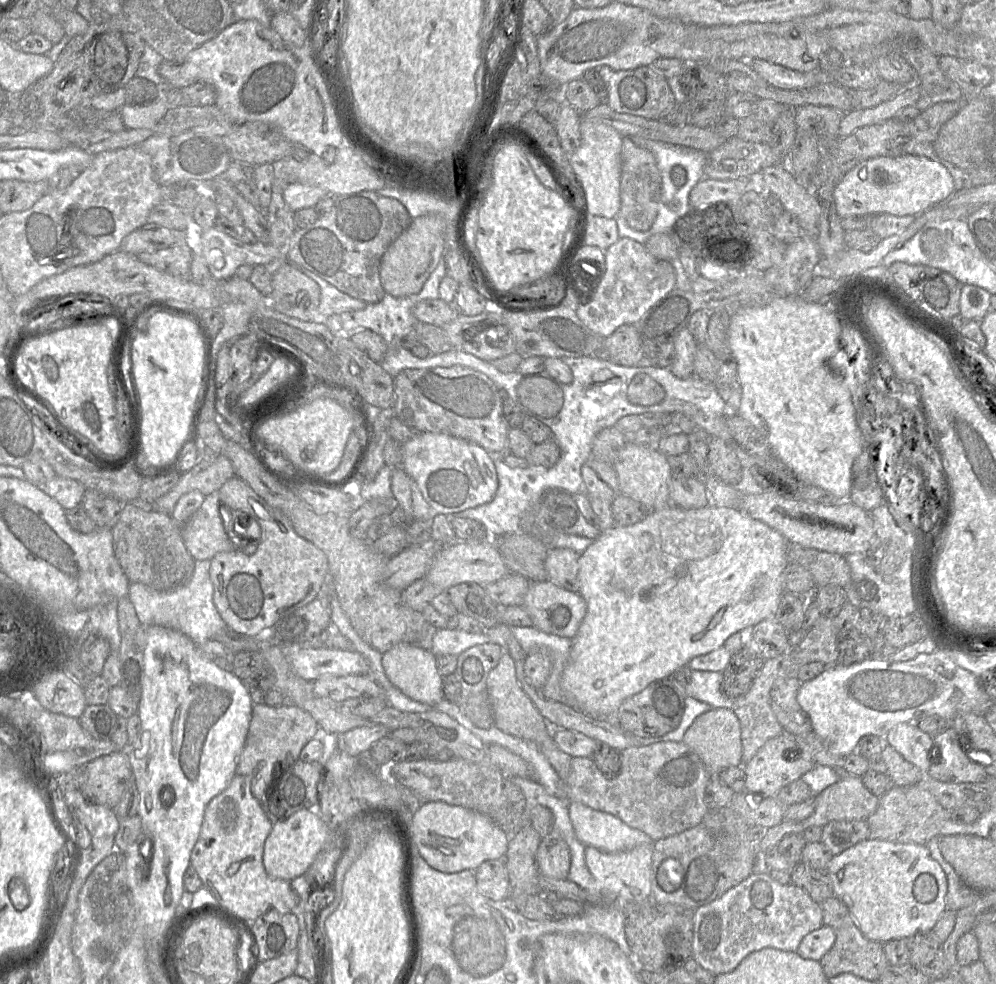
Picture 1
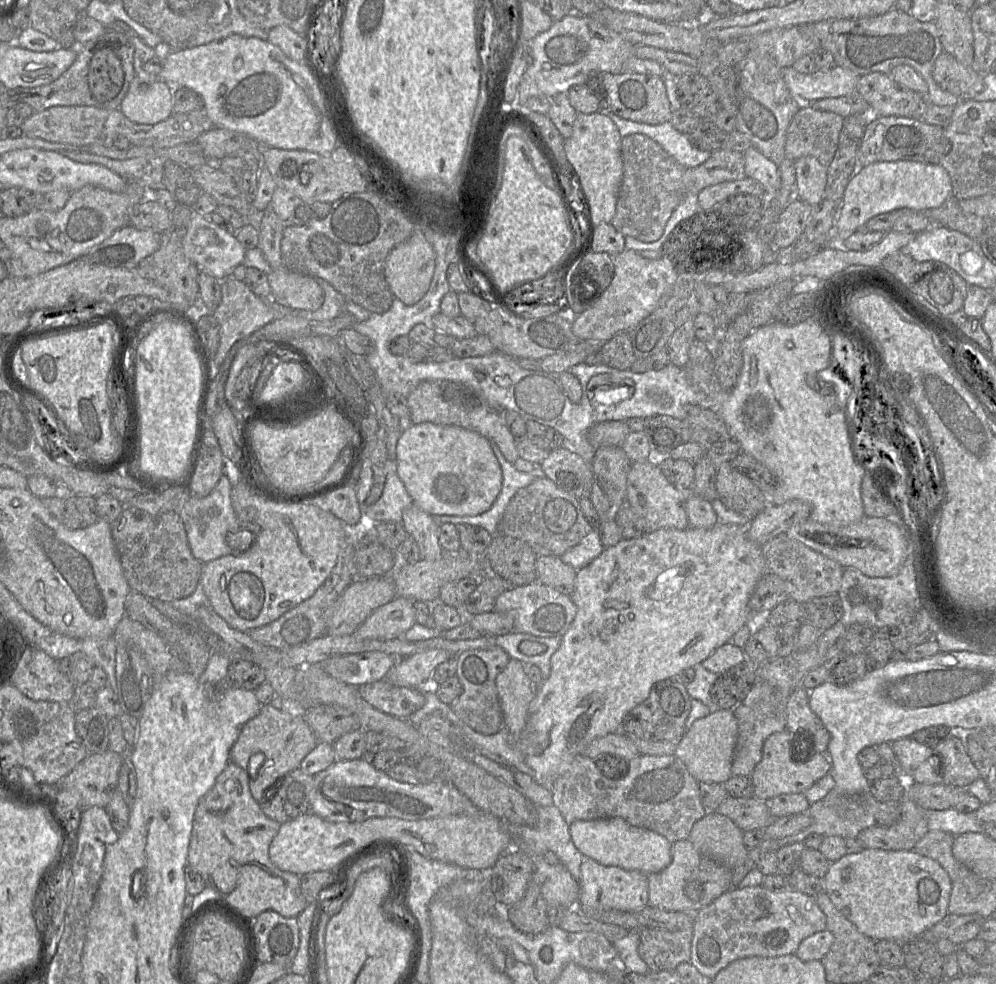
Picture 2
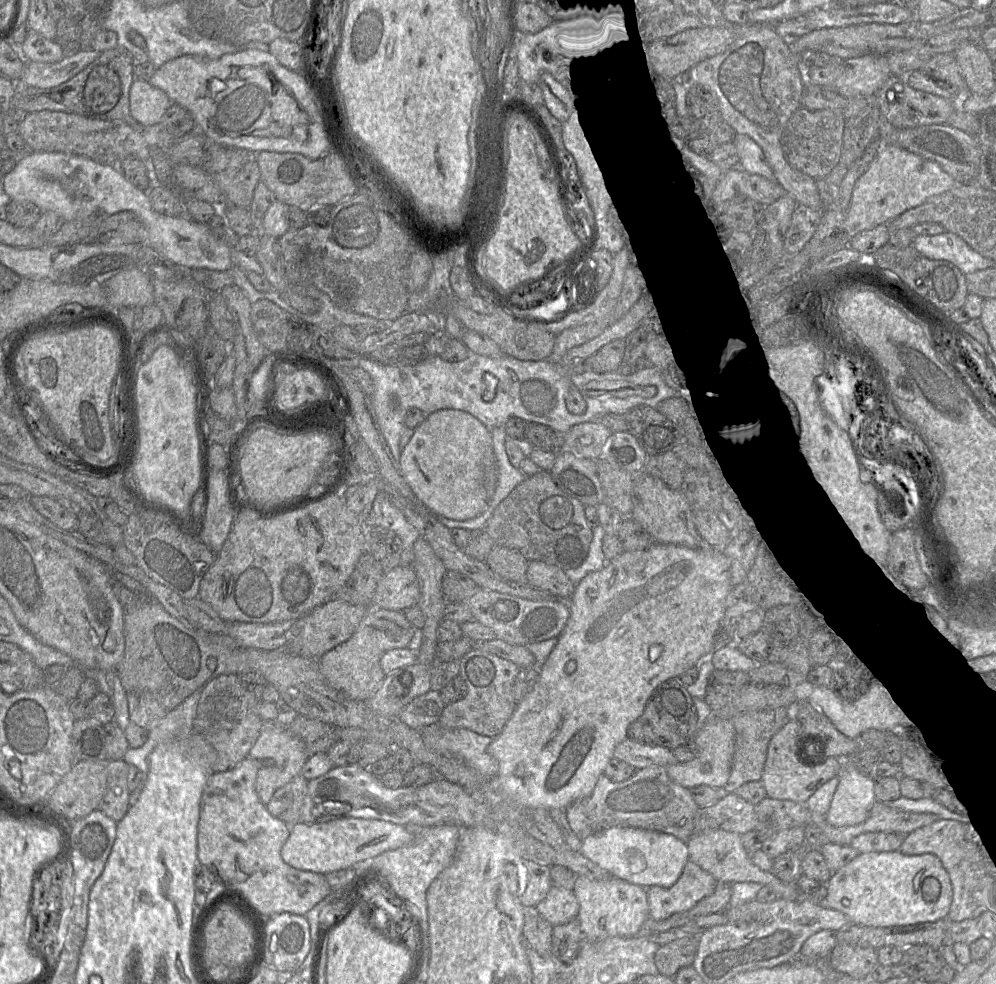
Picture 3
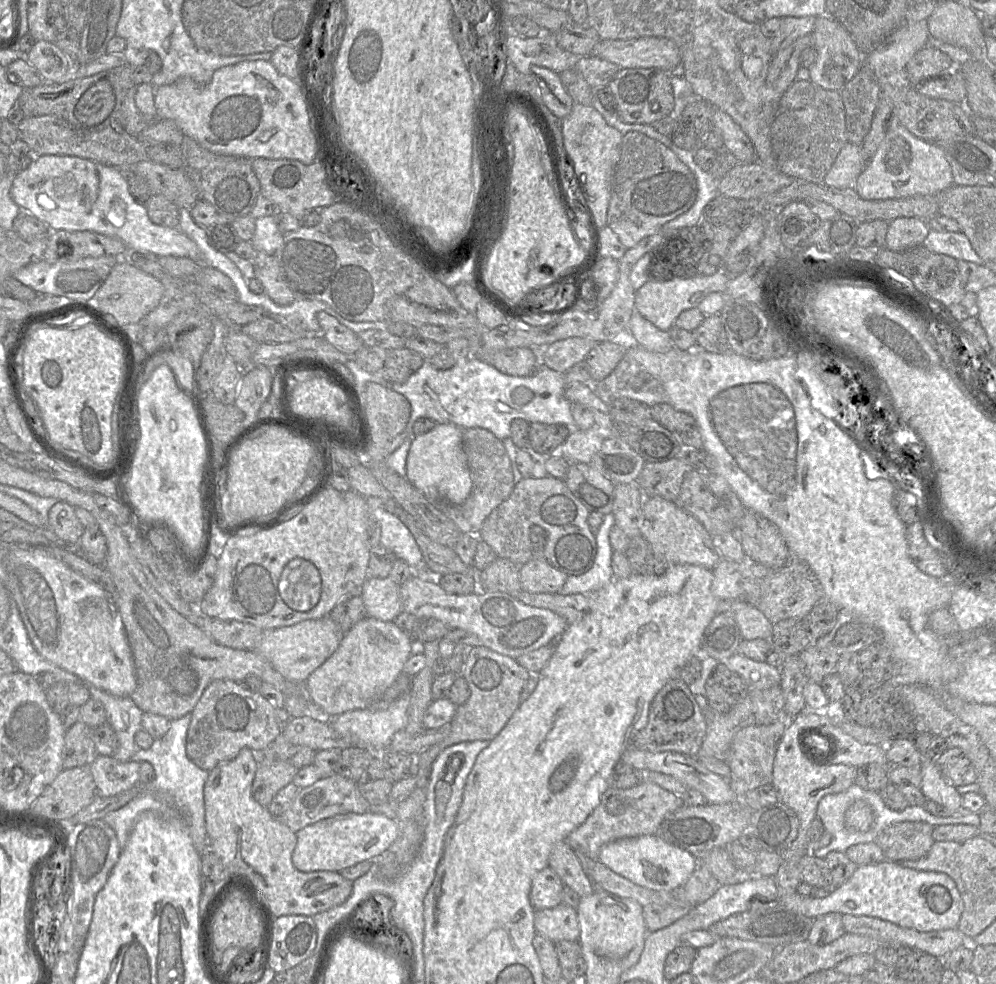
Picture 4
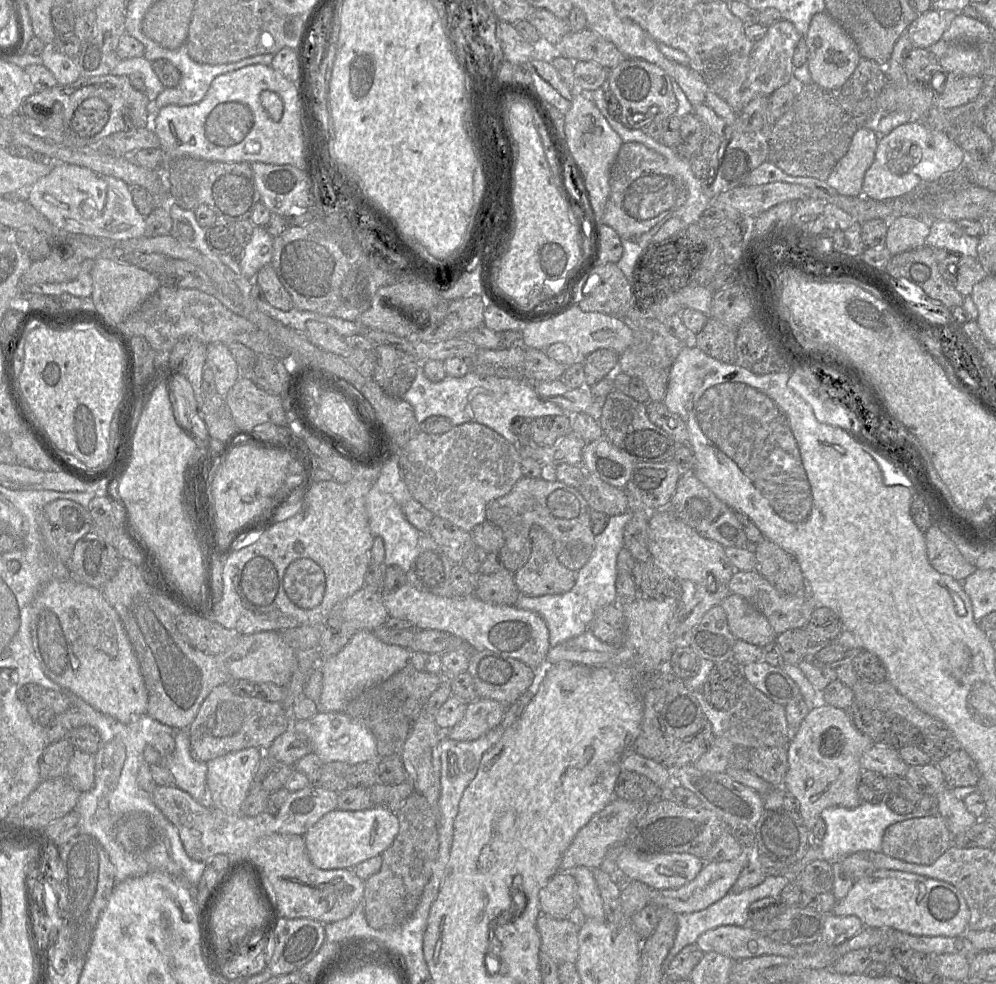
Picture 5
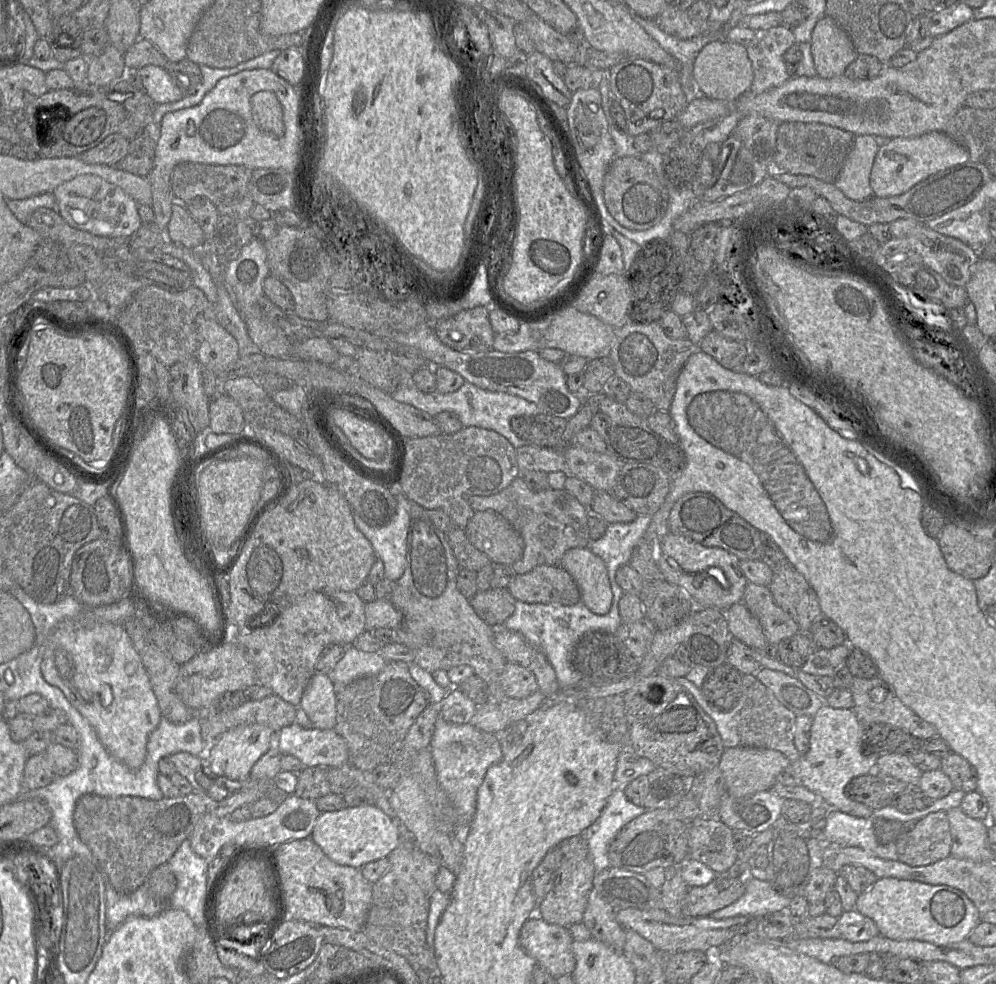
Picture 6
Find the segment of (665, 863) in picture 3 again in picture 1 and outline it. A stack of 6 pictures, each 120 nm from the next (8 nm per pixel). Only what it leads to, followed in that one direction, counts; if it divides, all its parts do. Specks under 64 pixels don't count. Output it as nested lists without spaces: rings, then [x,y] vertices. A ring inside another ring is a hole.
[[[580,802],[569,803],[569,817],[577,839],[586,847],[619,852],[655,842],[649,835],[628,826],[618,817]]]

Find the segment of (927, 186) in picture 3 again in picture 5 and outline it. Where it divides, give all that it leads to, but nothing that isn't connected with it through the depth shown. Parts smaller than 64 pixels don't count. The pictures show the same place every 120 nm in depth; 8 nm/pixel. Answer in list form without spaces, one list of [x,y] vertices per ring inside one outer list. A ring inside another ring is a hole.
[[[910,121],[879,139],[874,161],[863,179],[862,194],[877,201],[894,199],[912,191],[922,182],[960,169],[965,162],[966,153],[946,133],[921,121]]]

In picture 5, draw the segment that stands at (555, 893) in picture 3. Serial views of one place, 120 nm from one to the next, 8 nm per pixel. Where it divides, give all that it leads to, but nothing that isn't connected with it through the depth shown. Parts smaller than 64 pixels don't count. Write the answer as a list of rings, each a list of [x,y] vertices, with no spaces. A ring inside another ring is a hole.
[[[541,913],[536,920],[541,946],[558,965],[566,962],[576,963],[578,959],[579,928],[568,918],[556,919]]]

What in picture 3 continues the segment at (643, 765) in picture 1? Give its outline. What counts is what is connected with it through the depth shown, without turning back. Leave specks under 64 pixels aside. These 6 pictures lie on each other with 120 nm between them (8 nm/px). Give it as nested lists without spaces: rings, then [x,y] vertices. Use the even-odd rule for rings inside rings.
[[[654,765],[638,769],[635,775],[622,782],[613,782],[605,774],[600,775],[593,792],[566,807],[565,814],[570,828],[580,840],[611,827],[631,826],[664,832],[687,842],[694,833],[694,818],[698,809],[690,789],[673,782],[666,767]]]

